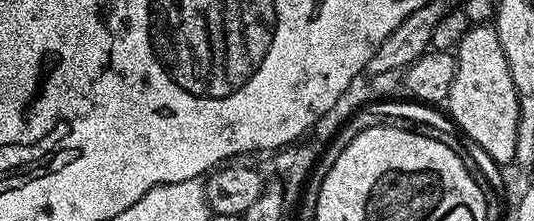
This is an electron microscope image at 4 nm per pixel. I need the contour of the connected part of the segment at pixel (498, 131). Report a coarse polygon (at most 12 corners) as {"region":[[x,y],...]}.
{"region":[[493,24],[456,48],[448,116],[506,167],[518,99]]}

